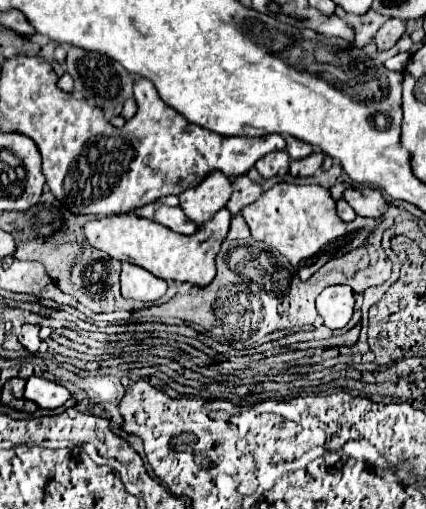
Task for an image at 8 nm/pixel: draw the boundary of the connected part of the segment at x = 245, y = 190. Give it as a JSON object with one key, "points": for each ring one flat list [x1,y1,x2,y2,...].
{"points":[[238,175,232,179,232,183,234,183,234,191,232,191,232,197,226,205,226,209,232,215,240,213,242,207,254,203,262,195,262,187,256,181,252,181,248,175]]}

